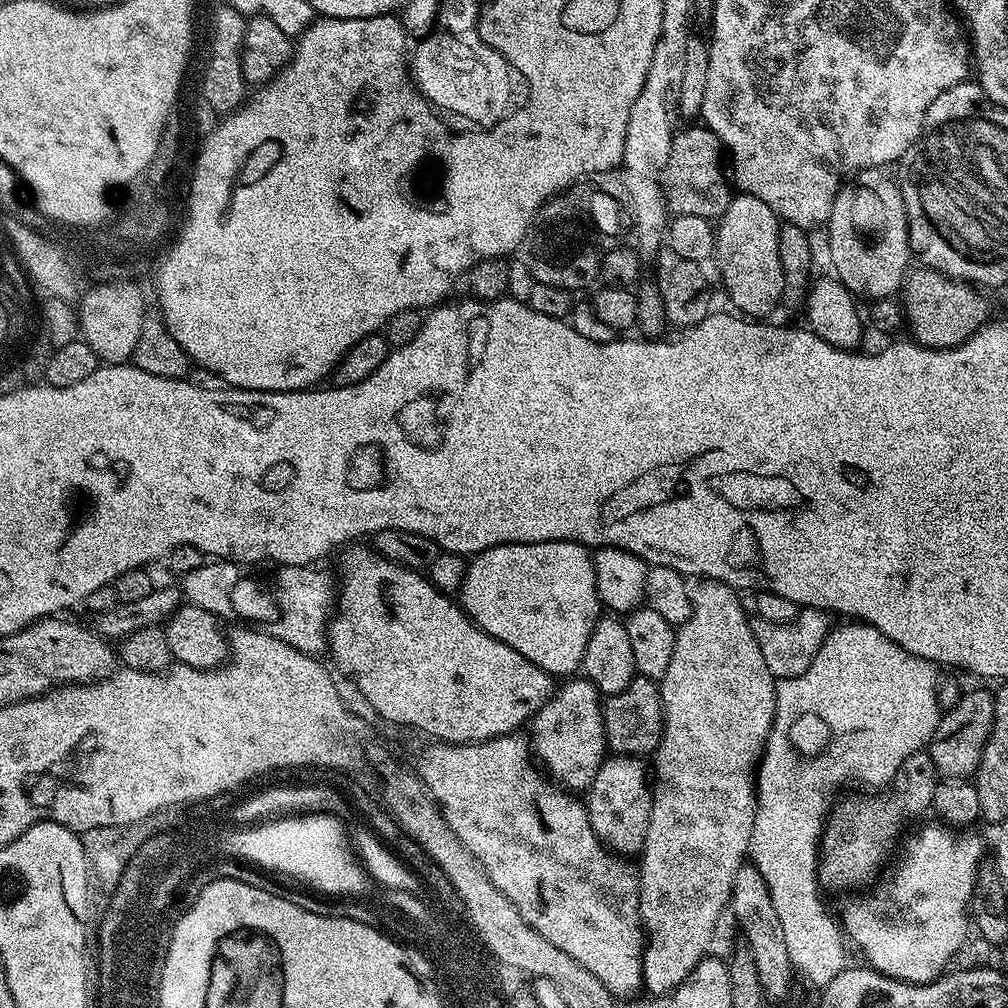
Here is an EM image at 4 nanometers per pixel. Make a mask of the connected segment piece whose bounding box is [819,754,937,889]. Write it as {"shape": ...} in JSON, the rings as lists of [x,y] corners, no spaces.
{"shape":[[[928,755],[912,756],[902,769],[904,792],[888,797],[884,797],[884,794],[848,796],[829,811],[822,829],[822,847],[819,849],[819,879],[825,889],[852,888],[855,884],[868,886],[881,875],[880,867],[887,862],[892,847],[894,852],[905,831],[904,820],[918,815],[932,803],[932,791],[936,789],[937,781],[932,780],[931,768],[932,760]]]}

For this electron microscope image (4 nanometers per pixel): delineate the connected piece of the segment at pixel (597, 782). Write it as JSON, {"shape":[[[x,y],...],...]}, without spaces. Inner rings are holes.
{"shape":[[[609,755],[598,770],[594,782],[586,790],[586,807],[594,834],[604,843],[609,852],[625,858],[632,858],[643,852],[646,830],[650,826],[652,790],[649,781],[644,781],[644,763],[643,759],[635,756]]]}

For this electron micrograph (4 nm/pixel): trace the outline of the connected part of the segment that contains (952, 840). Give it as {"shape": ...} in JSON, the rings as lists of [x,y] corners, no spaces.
{"shape":[[[935,822],[936,824],[924,824],[917,832],[909,831],[903,837],[902,847],[899,849],[900,861],[896,864],[896,869],[893,870],[892,876],[885,875],[875,886],[869,887],[861,896],[852,896],[844,904],[844,909],[838,912],[838,923],[843,931],[843,935],[850,941],[851,947],[856,947],[862,955],[865,956],[867,967],[872,968],[876,972],[881,972],[883,976],[889,976],[895,980],[901,980],[907,984],[928,984],[932,980],[937,980],[949,971],[952,959],[960,952],[960,947],[964,944],[964,939],[967,938],[968,932],[970,936],[970,905],[974,896],[974,886],[976,885],[976,875],[980,873],[982,861],[986,856],[986,840],[979,836],[978,833],[972,832],[976,830],[964,830],[958,835],[957,829],[949,828],[943,822]]]}

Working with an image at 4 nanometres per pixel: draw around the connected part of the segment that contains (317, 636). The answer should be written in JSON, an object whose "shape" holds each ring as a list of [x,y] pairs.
{"shape":[[[280,566],[276,571],[276,588],[274,597],[279,608],[277,618],[270,625],[273,636],[277,636],[282,642],[294,646],[298,650],[309,654],[320,654],[325,651],[328,642],[328,626],[334,615],[334,609],[338,603],[338,584],[328,572],[323,572],[320,566]]]}

